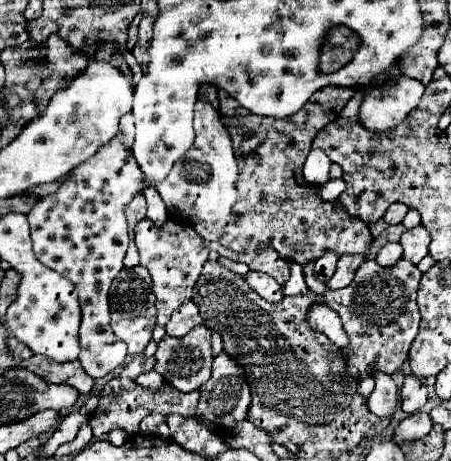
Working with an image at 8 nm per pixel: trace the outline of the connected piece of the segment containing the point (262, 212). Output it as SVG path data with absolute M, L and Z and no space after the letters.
M325 87L289 119L245 115L245 121L241 123L237 115L233 121L229 117L227 131L233 139L233 149L239 163L239 199L233 205L231 219L217 239L221 245L233 251L243 251L245 247L267 243L279 251L283 259L299 265L319 259L327 251L345 255L365 253L369 249L369 227L365 227L361 219L349 217L339 201L323 203L319 199L319 187L309 185L301 175L305 155L311 151L315 135L327 123L337 119L353 93L355 89L351 87Z

